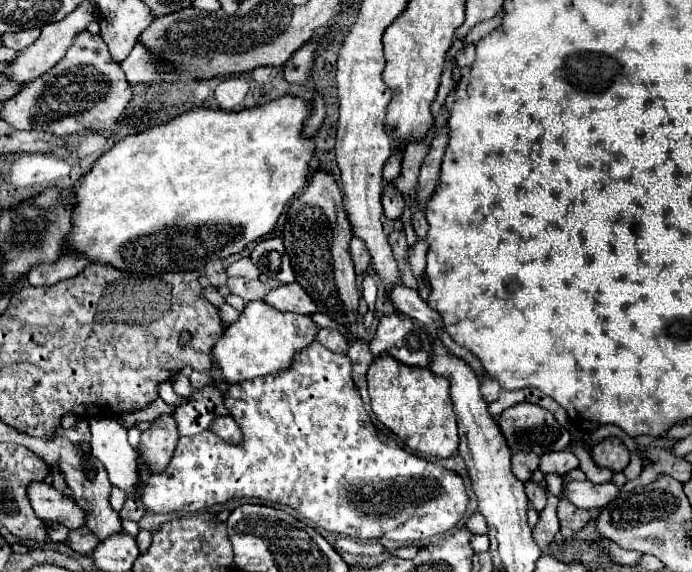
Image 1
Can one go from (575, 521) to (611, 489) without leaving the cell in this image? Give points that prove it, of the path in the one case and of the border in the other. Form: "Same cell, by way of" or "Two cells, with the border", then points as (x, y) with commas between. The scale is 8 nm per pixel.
Two cells, with the border (562, 496), (563, 498), (569, 500), (569, 502), (572, 502), (575, 506), (577, 506), (577, 508), (584, 508), (585, 510), (592, 511)

